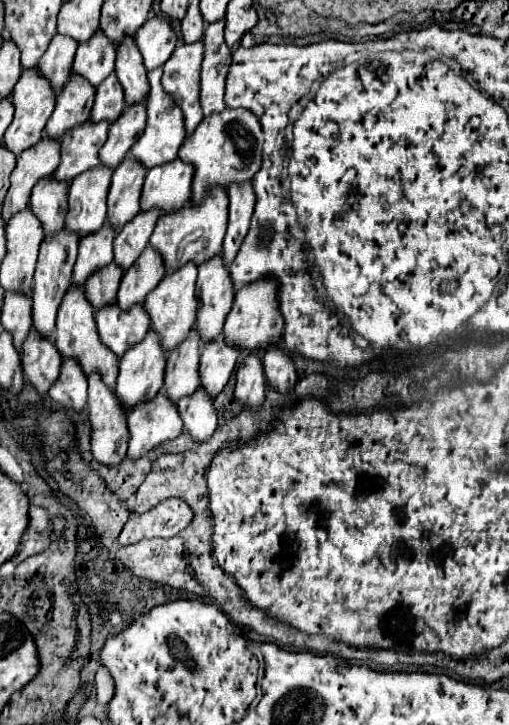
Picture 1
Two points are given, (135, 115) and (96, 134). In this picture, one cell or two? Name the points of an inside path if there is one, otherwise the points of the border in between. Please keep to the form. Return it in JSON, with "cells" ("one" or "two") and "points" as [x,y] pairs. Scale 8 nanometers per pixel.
{"cells":"two","points":[[100,164],[99,151],[107,142],[110,124]]}

